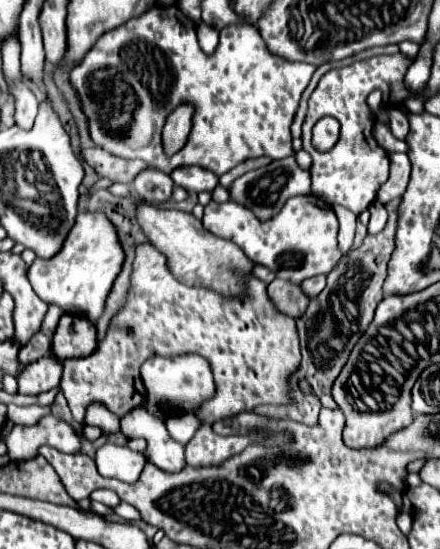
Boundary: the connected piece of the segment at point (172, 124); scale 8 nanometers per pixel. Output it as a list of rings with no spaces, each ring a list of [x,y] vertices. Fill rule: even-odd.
[[[179,105],[165,123],[162,131],[163,150],[167,157],[177,153],[185,145],[189,129],[191,129],[193,109],[191,105]]]

